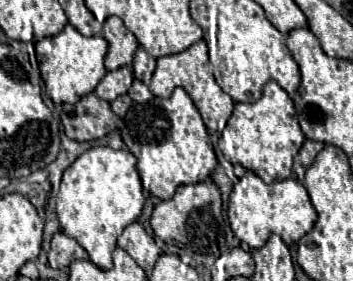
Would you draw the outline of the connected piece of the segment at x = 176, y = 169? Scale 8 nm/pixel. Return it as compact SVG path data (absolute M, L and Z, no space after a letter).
M175 88L171 98L167 98L167 100L153 98L149 104L133 108L133 114L129 116L129 112L127 112L123 122L125 122L125 126L121 130L121 138L127 144L127 148L131 150L131 154L135 154L135 158L137 158L137 170L139 170L143 188L161 200L169 200L173 196L175 188L181 184L203 182L217 166L217 158L215 158L213 146L209 142L209 134L201 120L201 114L183 88Z

